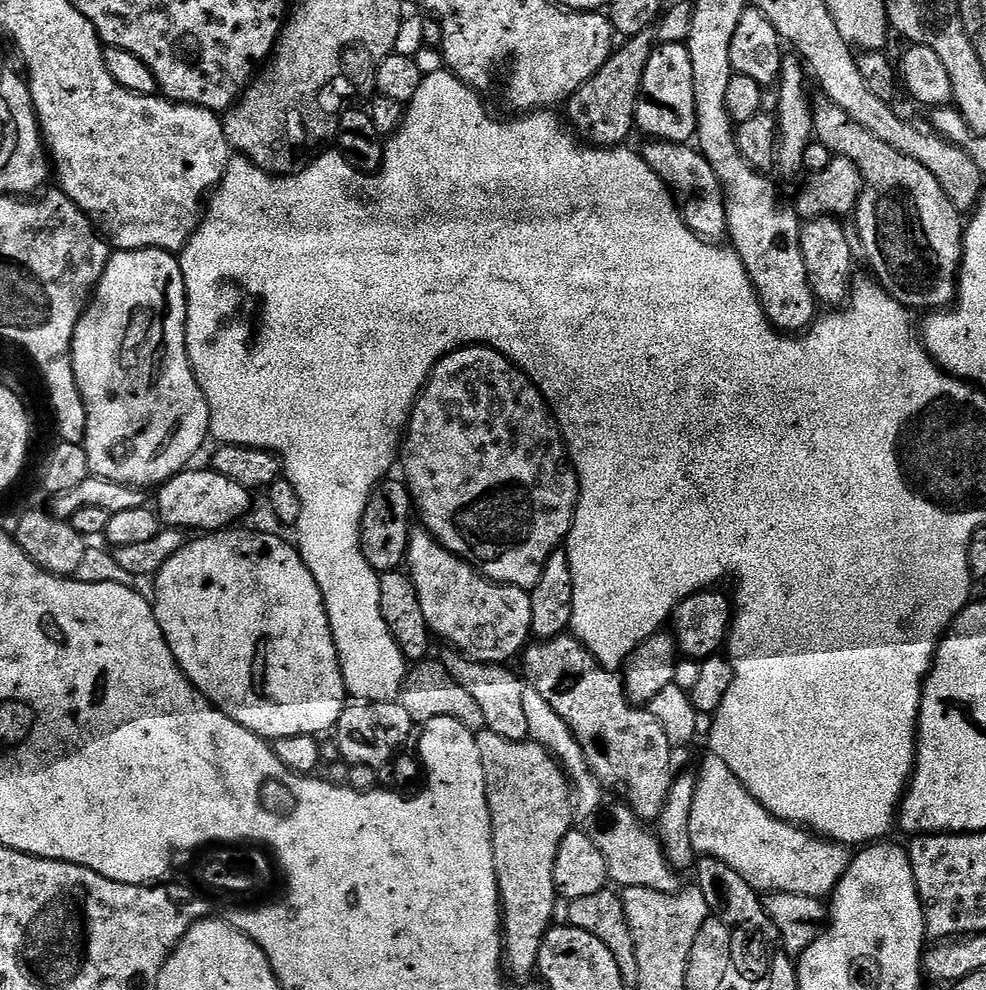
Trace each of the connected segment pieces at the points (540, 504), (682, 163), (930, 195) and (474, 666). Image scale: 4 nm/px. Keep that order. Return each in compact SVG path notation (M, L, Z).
M487 346L448 353L433 368L410 413L402 464L403 460L411 500L427 531L444 547L471 561L488 579L525 590L535 587L544 564L572 529L580 482L566 455L556 417L527 374Z
M653 139L642 148L642 155L644 161L663 178L664 183L674 193L675 199L682 205L684 223L690 231L697 232L709 242L723 241L728 231L728 214L718 174L714 174L710 162L700 151L695 147L688 147L692 146Z
M817 103L812 114L814 136L837 157L850 161L860 174L860 197L856 199L854 219L856 232L860 235L860 244L864 247L873 270L877 272L875 275L889 292L901 297L913 296L913 309L916 307L924 308L923 310L939 310L949 307L956 299L960 260L964 257L966 224L961 212L956 209L954 202L950 202L950 198L946 198L946 190L938 186L938 178L934 178L934 174L930 174L930 170L926 170L922 162L914 162L914 158L902 154L882 138L876 138L861 124L856 124L836 104L823 103Z
M456 650L442 656L442 662L455 680L463 686L467 693L478 702L482 708L485 727L500 737L511 741L525 740L529 737L525 711L522 709L522 692L525 683L508 669L507 665L485 664L475 661Z

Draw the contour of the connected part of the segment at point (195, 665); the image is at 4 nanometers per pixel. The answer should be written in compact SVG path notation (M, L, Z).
M217 530L211 534L201 535L201 540L185 543L183 548L177 550L173 556L161 566L160 571L156 573L154 577L154 583L156 583L156 600L154 596L154 607L156 609L156 620L162 626L164 631L164 637L166 642L170 646L170 650L174 654L174 658L180 663L180 668L187 674L188 679L212 701L216 707L221 708L225 714L229 716L234 722L238 722L242 726L246 726L251 732L256 732L260 736L263 736L265 740L269 742L275 742L286 738L287 736L293 736L294 734L306 734L307 736L316 736L327 730L335 729L336 724L340 721L340 715L344 712L344 706L346 703L346 689L344 686L344 672L340 669L340 659L338 658L338 650L336 649L336 643L332 637L332 631L330 630L330 622L328 621L328 615L326 614L326 606L324 605L324 599L322 598L322 590L318 590L318 582L314 582L314 574L310 574L310 570L304 565L304 559L301 558L299 551L289 541L283 540L280 537L271 536L270 534L249 532L247 530Z

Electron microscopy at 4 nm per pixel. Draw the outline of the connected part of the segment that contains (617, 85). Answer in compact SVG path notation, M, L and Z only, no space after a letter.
M649 30L640 32L637 36L629 36L623 43L621 48L619 45L608 57L598 74L594 74L594 78L586 81L566 101L567 119L570 124L572 119L573 124L571 127L592 146L623 145L627 141L624 139L636 128L636 107L640 101L642 78L646 74L646 66L650 62L650 54L657 38L655 31Z

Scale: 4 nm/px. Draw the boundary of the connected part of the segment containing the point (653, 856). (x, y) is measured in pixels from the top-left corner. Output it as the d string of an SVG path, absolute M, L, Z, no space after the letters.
M623 802L615 803L599 813L595 821L596 829L591 829L590 832L592 841L596 843L598 850L602 850L602 858L606 858L609 881L613 885L620 884L621 889L650 887L651 890L662 892L677 891L682 882L676 877L679 876L677 869L666 858L659 835L653 829L652 832L648 829L651 827L636 815L633 808Z

